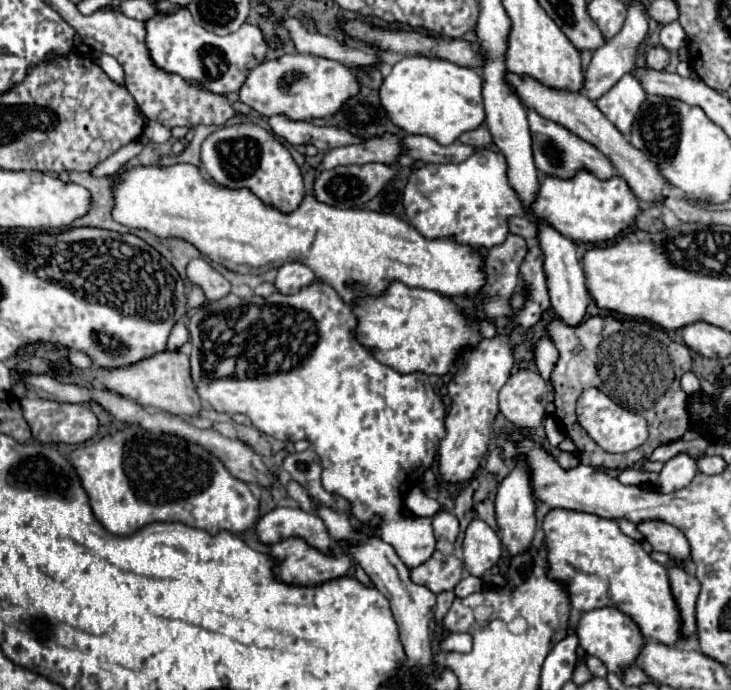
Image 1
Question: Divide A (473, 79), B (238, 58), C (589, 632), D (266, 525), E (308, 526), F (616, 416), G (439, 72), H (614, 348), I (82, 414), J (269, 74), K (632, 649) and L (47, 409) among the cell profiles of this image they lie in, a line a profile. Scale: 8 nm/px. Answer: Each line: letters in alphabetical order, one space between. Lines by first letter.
A G
B
C K
D E
F
H
I L
J

